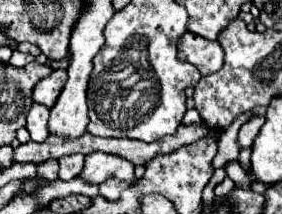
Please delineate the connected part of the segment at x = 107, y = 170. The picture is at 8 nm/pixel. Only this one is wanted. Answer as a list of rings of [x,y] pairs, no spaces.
[[[106,152],[88,154],[80,178],[90,186],[98,186],[108,178],[128,180],[130,186],[138,184],[138,178],[134,176],[134,164],[124,160],[124,158],[120,158],[120,156],[106,154]]]

